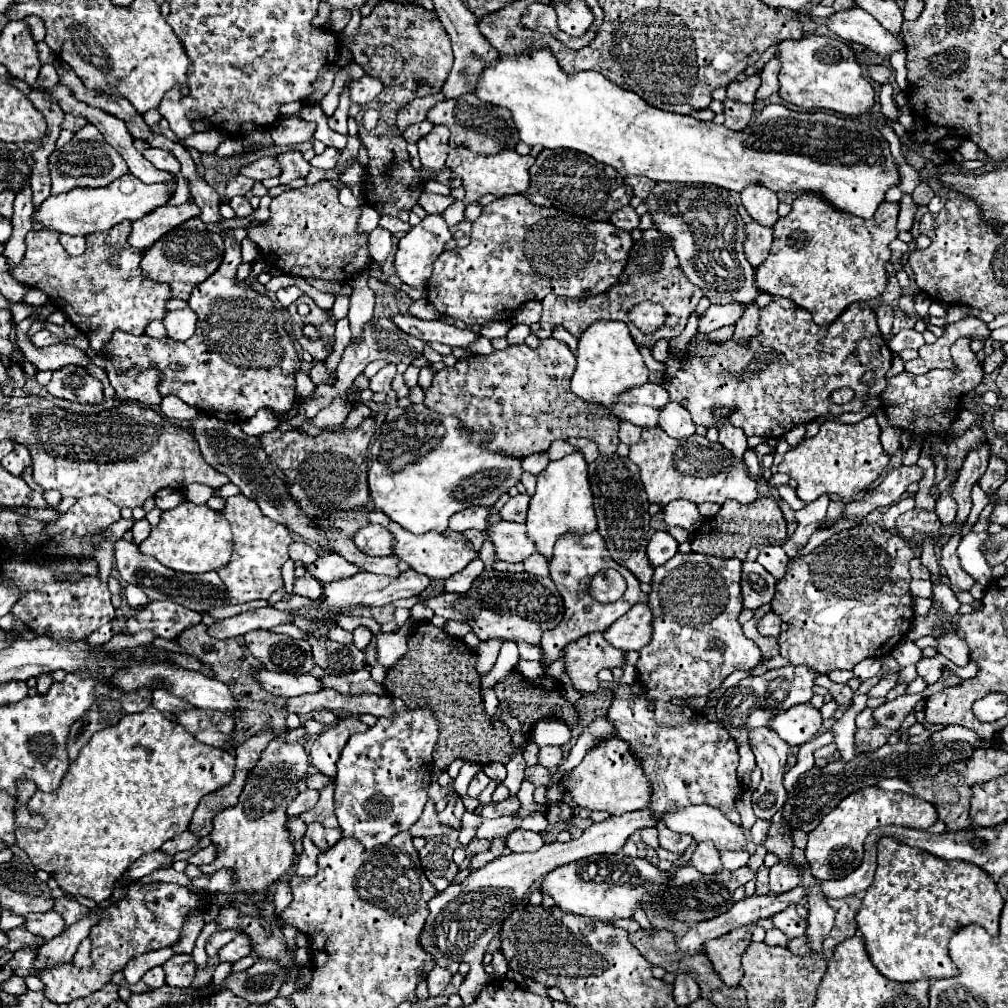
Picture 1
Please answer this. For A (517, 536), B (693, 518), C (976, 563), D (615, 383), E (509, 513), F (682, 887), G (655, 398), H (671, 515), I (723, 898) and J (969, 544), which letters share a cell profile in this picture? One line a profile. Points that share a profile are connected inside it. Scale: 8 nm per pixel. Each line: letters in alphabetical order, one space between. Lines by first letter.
A
B H
C J
D
E
F I
G

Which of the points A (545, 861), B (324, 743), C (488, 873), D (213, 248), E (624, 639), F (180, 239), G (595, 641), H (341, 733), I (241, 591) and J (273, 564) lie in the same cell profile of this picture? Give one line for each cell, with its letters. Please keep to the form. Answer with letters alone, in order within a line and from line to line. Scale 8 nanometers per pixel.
A C
B H
D F
E
G
I J

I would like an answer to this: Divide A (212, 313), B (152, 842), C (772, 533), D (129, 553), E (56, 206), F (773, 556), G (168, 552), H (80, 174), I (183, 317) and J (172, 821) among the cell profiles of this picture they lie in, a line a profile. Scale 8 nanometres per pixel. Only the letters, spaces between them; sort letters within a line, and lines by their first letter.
A
B J
C
D
E
F
G
H
I

